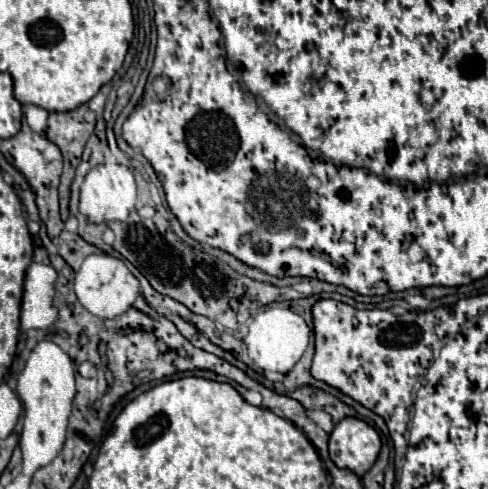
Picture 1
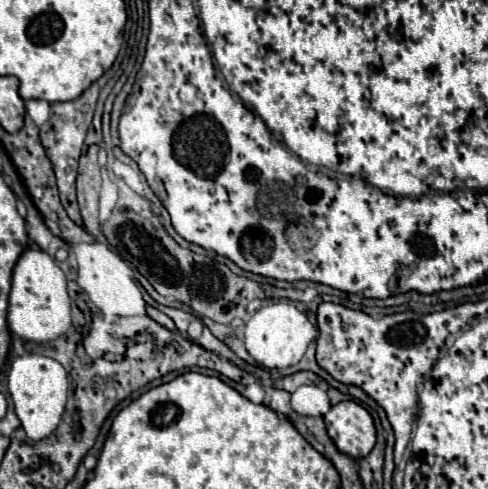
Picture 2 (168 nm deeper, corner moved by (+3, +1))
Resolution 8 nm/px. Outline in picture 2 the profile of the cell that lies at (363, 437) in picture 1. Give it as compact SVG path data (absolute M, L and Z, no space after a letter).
M354 401L332 405L324 421L336 449L352 459L364 459L376 445L374 421L370 413Z

